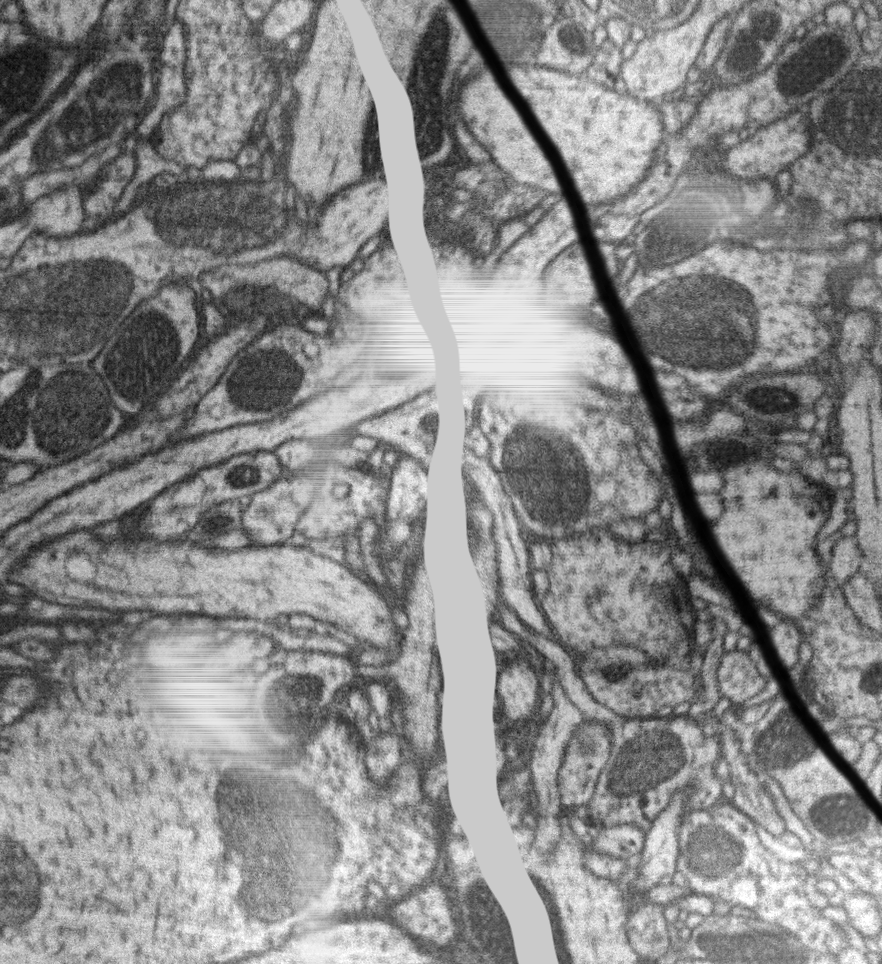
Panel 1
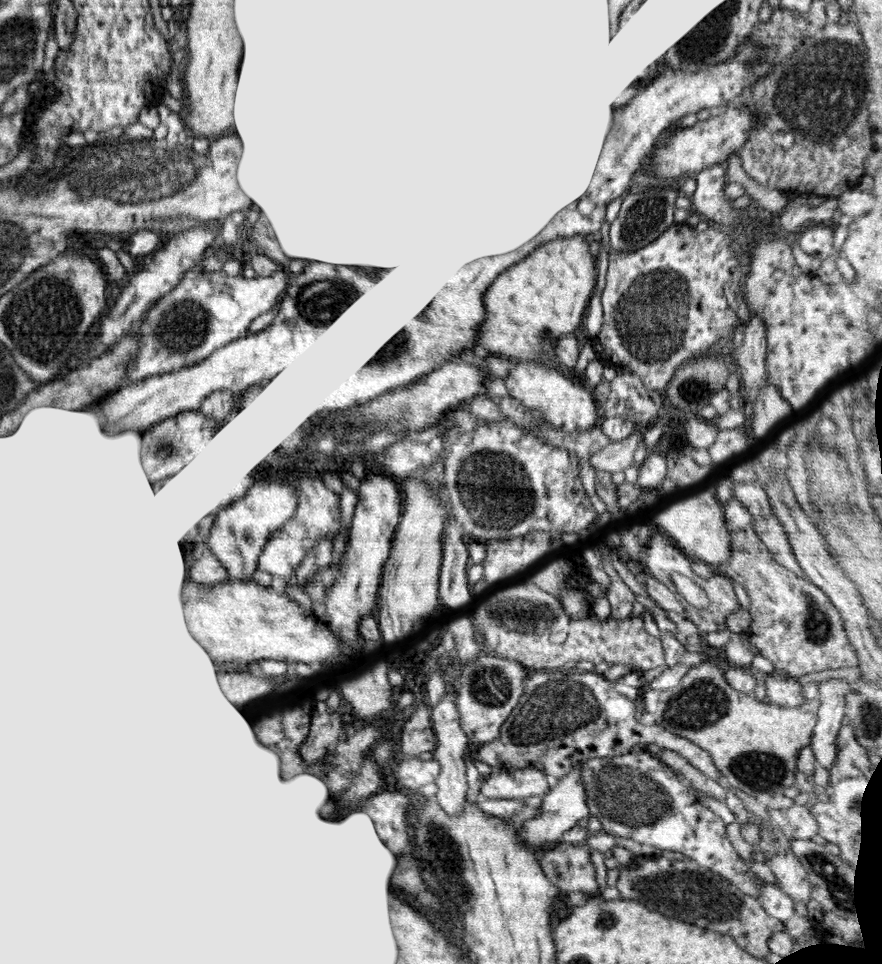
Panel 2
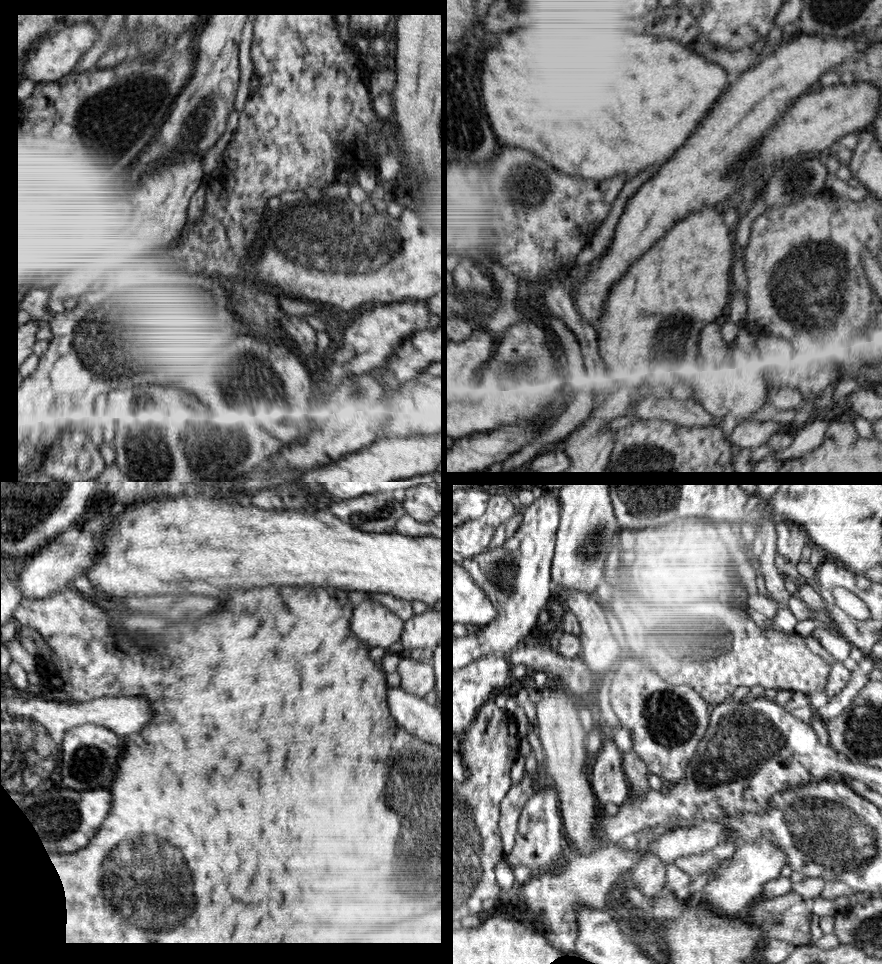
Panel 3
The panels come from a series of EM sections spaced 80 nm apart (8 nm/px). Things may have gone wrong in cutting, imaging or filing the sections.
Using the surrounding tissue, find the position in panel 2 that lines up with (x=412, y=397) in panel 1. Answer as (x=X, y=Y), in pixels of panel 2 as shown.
(x=380, y=392)

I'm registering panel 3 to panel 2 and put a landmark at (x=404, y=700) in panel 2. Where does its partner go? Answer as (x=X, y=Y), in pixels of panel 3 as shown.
(x=591, y=739)

